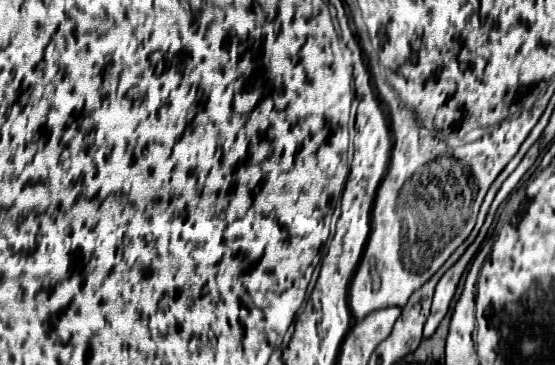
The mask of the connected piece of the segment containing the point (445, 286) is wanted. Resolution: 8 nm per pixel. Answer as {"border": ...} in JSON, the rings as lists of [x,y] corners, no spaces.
{"border":[[[476,240],[476,242],[460,256],[460,260],[458,260],[452,268],[448,268],[446,274],[440,278],[440,282],[438,282],[438,286],[436,286],[436,292],[434,292],[432,312],[430,312],[430,318],[428,318],[426,328],[424,328],[424,336],[432,336],[432,334],[436,332],[436,328],[438,328],[440,320],[446,316],[446,312],[448,312],[448,308],[450,308],[450,302],[452,302],[454,294],[456,294],[456,286],[458,286],[458,282],[460,282],[460,278],[462,278],[462,272],[464,272],[464,268],[468,266],[470,258],[476,254],[476,250],[478,250],[480,244],[482,244],[482,242]]]}

